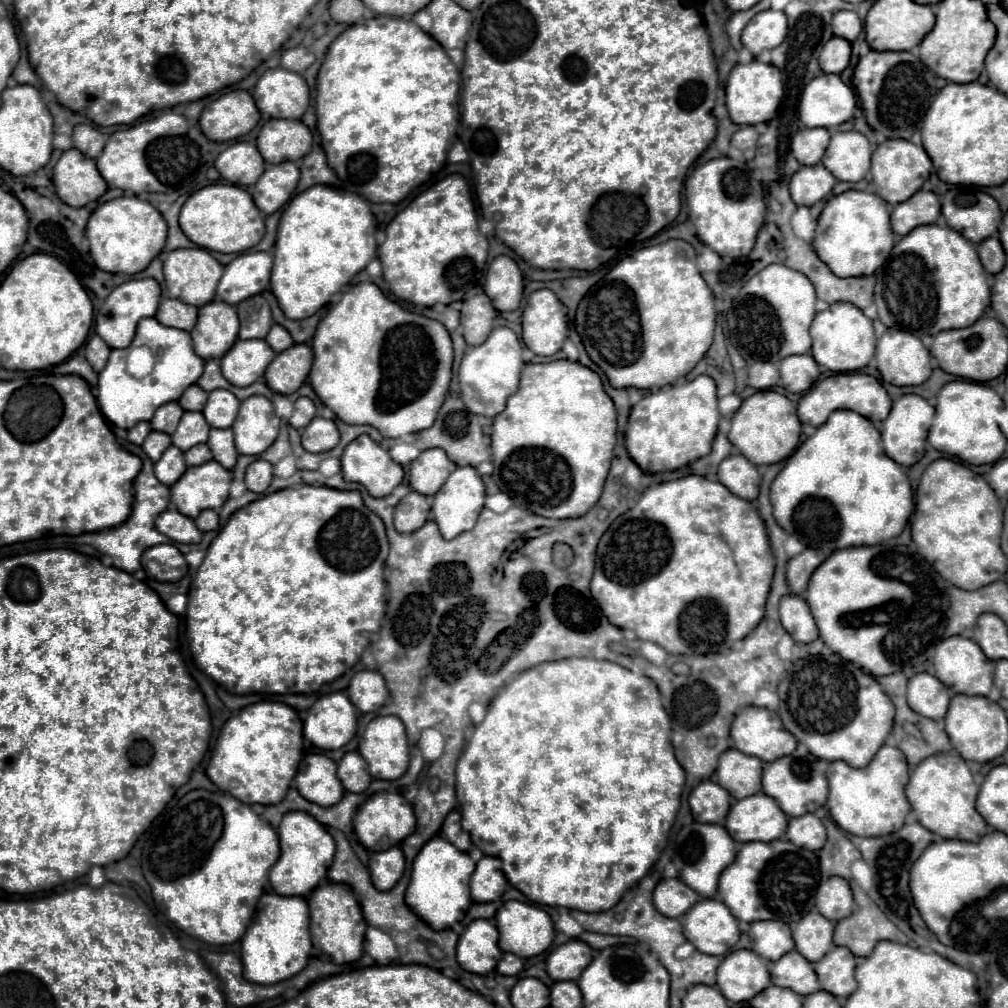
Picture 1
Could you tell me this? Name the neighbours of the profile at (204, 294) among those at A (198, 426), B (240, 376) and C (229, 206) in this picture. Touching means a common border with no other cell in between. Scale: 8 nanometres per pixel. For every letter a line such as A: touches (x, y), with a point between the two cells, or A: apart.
A: apart
B: apart
C: touches (204, 248)

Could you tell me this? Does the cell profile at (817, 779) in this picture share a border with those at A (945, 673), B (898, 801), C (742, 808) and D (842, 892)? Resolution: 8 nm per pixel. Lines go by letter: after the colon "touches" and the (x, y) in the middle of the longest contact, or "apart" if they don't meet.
A: apart
B: touches (828, 787)
C: touches (776, 802)
D: apart

